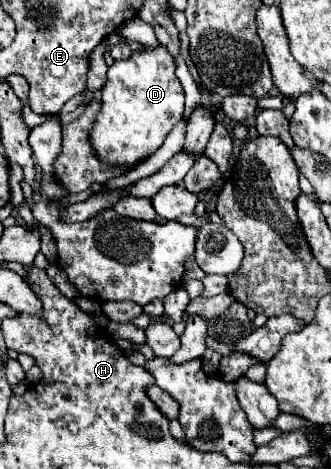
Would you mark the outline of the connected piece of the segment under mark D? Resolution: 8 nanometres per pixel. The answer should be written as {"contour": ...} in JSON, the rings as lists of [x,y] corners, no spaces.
{"contour":[[[163,45],[157,49],[145,49],[145,53],[133,53],[129,61],[115,61],[109,71],[107,71],[107,83],[103,87],[101,95],[101,109],[91,125],[89,131],[89,143],[95,151],[95,157],[101,159],[107,165],[113,167],[135,167],[149,155],[153,155],[169,135],[169,131],[181,121],[183,117],[183,107],[185,107],[185,93],[175,77],[175,61],[167,53]]]}

